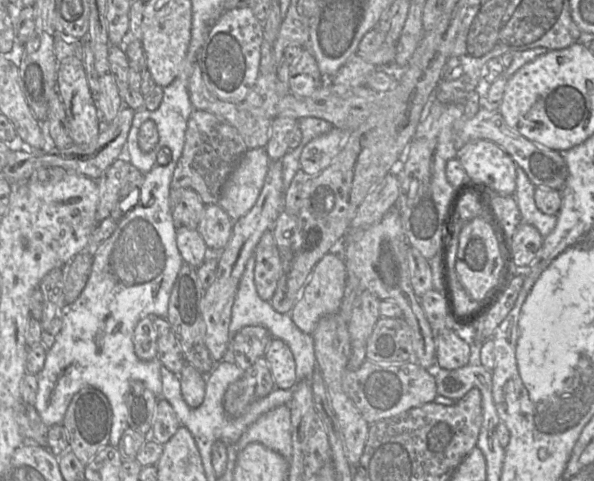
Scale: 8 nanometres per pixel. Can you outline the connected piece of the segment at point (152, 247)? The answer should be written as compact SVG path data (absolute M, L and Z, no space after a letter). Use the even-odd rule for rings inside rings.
M183 61L177 77L170 85L163 88L163 98L156 110L148 111L142 108L134 113L124 155L120 158L128 160L133 167L145 174L144 182L140 187L140 203L118 221L113 234L95 251L88 281L78 298L62 315L61 331L47 351L43 370L36 375L38 391L33 406L47 427L63 423L67 408L78 391L85 387L100 390L107 397L112 410L109 445L113 447L118 446L122 434L129 428L127 400L130 381L142 381L157 398L162 398L160 370L163 364L157 357L150 361L142 361L137 357L134 351L133 333L138 322L144 317L167 318L170 294L184 263L177 247L177 229L169 198L173 173L182 155L188 121L194 111L188 91L189 78L193 70L190 64L190 61ZM147 120L152 120L156 124L159 140L151 152L144 153L138 146L138 132L141 124ZM163 147L168 147L172 153L170 163L165 166L157 164L157 153Z

